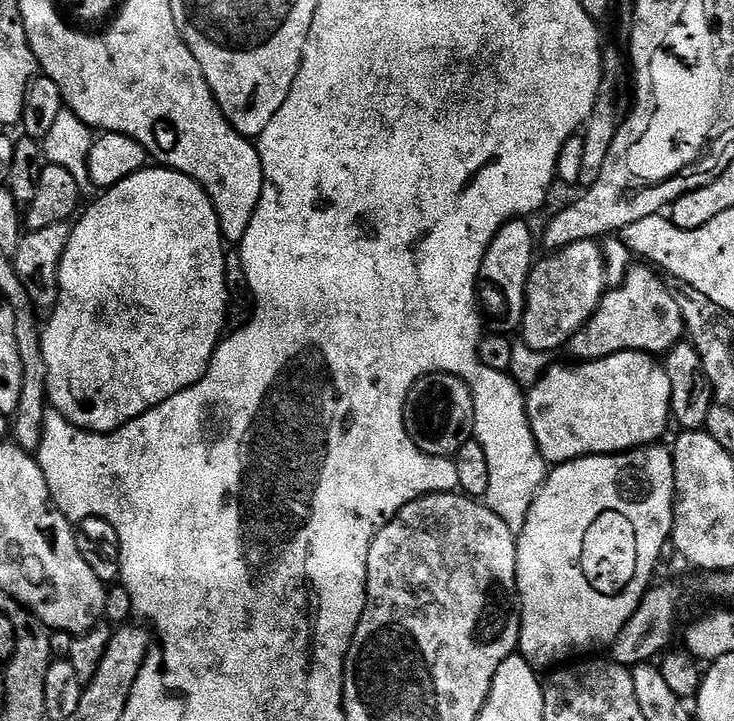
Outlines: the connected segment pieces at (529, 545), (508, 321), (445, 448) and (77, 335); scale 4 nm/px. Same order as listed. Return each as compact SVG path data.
M649 446L634 448L631 452L613 454L611 456L583 456L581 460L571 460L565 464L557 464L549 471L544 485L541 486L535 502L530 506L530 514L526 518L526 526L516 537L516 591L520 610L520 642L519 655L527 664L537 670L555 669L567 665L577 658L596 654L599 648L607 649L616 635L626 626L626 622L638 610L642 598L648 593L653 583L652 575L656 572L656 563L664 552L664 544L669 543L674 519L676 487L674 486L674 462L672 453L667 447Z
M524 218L506 222L498 230L484 255L478 281L478 304L489 333L513 334L512 332L519 333L523 329L526 286L534 263L532 228L528 223Z
M445 372L427 373L416 381L414 387L408 389L404 403L404 425L418 450L431 456L455 457L464 443L474 436L476 415L472 391L457 376Z
M145 166L141 172L135 172L130 178L118 182L118 186L97 195L91 201L93 204L88 209L83 209L84 217L82 212L79 219L71 225L72 233L60 263L60 299L56 301L56 307L51 309L49 316L52 317L49 318L48 324L46 320L40 334L42 354L46 354L49 405L54 409L55 415L65 416L70 423L86 432L116 432L123 424L129 424L134 418L158 407L174 394L195 386L207 372L209 364L212 363L212 355L216 352L216 345L225 335L224 323L228 320L230 281L226 251L224 252L226 241L220 232L218 214L214 210L212 199L192 176L181 172L160 176L159 171L161 172L159 167Z

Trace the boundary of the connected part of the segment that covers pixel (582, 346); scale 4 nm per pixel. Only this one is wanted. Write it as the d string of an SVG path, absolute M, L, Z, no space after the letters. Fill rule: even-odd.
M640 267L644 268L629 268L621 286L605 291L596 313L568 341L567 351L572 351L577 361L601 360L616 352L666 354L685 339L682 310L678 310L665 277L655 267Z

